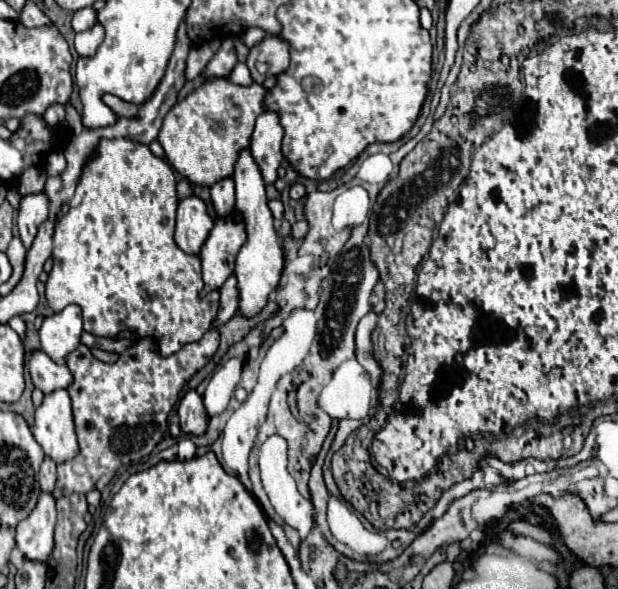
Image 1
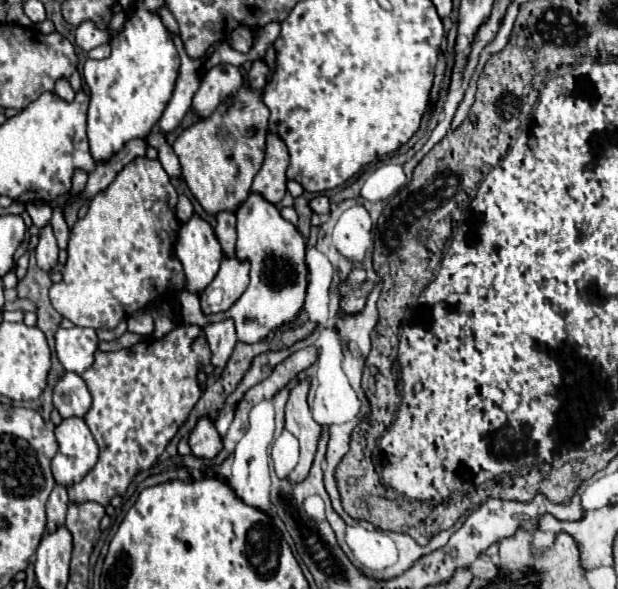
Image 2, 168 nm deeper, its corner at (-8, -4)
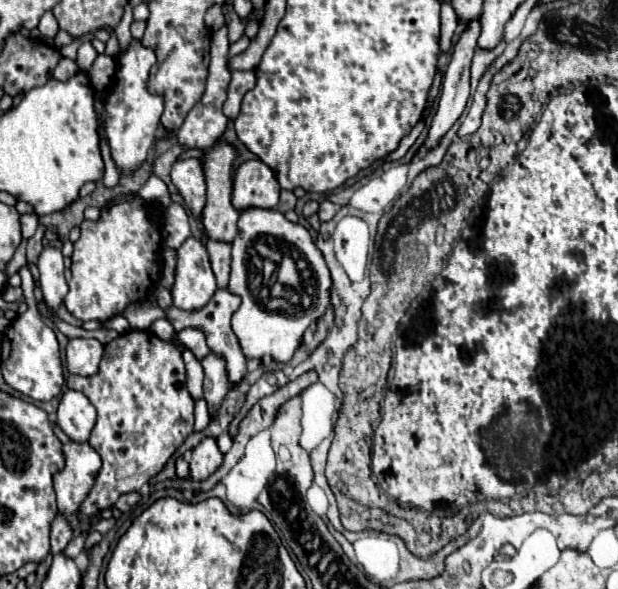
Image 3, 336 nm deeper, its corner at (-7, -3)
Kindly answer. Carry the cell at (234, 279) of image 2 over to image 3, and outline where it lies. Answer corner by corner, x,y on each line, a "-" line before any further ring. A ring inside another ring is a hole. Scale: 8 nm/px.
217,289
217,293
213,295
213,299
201,309
201,311
193,311
193,313
187,313
187,311
181,311
177,307
167,307
165,313
167,313
167,319
173,323
175,331
181,331
185,327
199,327
205,331
205,337
207,337
207,345
211,349
213,355
217,357
223,357
225,359
225,367
227,367
227,379
231,385
237,385
243,381
243,377
247,375
247,359
245,355
241,355
241,347
237,343
237,337
233,335
233,329
231,329
231,315
237,311
237,307
241,305
241,299
237,299
237,295
229,295
229,291
221,291

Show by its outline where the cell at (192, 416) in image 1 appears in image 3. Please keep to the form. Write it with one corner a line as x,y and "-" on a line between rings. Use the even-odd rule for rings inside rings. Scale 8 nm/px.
213,437
203,439
195,449
191,457
191,479
205,481
209,475
213,475
219,465
223,463
223,455
215,443

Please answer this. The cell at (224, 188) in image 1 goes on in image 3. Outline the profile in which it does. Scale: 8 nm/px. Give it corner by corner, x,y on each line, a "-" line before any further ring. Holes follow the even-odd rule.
209,239
207,251
209,251
213,275
217,279
217,287
219,289
225,289
227,283
229,283
229,271
231,271
231,251
229,251
229,243
217,243
217,241
211,241

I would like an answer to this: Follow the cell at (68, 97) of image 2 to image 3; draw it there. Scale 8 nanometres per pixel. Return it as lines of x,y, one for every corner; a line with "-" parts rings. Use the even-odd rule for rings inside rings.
61,59
59,65
55,67
53,77
59,79
59,81
67,81
67,79
73,77
77,71
79,71
79,67
77,67
77,63
75,63
73,59

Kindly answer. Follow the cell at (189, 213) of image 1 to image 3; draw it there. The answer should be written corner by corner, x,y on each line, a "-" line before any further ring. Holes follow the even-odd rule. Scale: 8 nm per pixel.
189,237
177,249
175,281
171,287
173,305
183,311
199,311
215,295
217,283
213,279
209,253
199,239

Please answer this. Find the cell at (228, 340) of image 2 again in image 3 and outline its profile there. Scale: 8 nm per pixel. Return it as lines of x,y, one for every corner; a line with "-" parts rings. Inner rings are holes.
207,355
201,361
201,365
205,369
205,383
203,383
205,401
209,407
209,415
213,417
229,391
229,381
225,379
225,363
221,363
217,355

